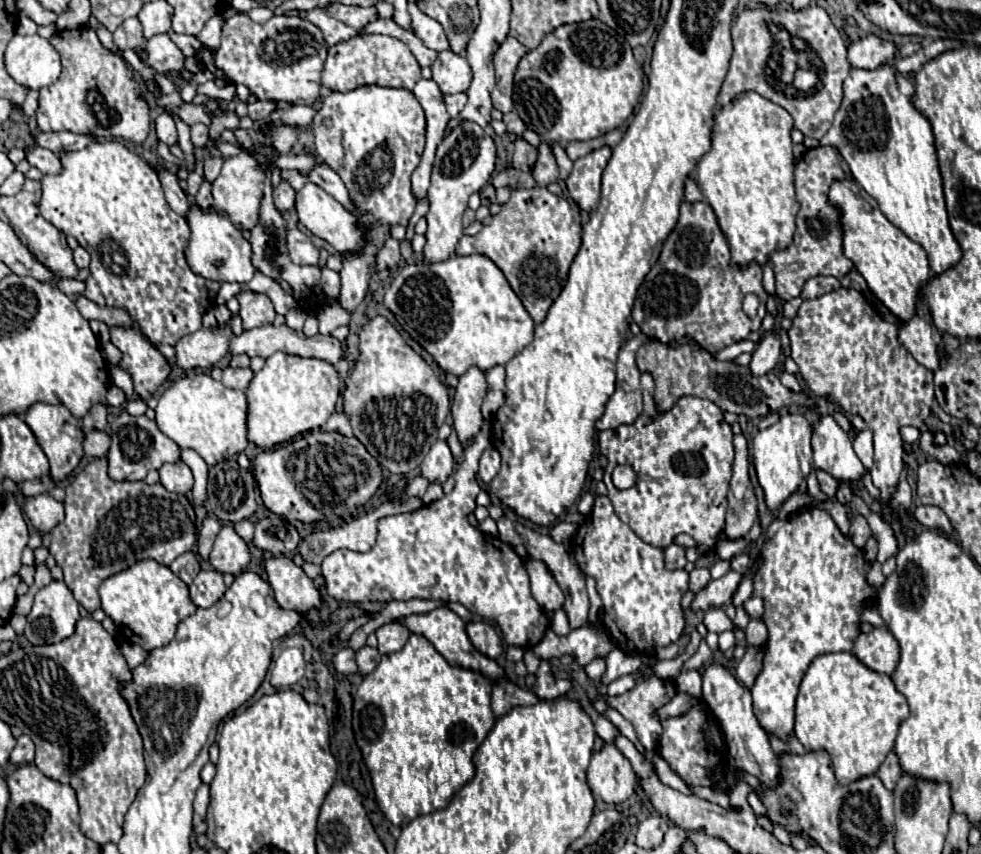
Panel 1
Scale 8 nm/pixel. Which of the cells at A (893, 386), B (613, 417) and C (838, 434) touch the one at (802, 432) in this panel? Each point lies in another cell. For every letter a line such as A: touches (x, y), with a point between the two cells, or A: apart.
A: apart
B: apart
C: touches (811, 448)

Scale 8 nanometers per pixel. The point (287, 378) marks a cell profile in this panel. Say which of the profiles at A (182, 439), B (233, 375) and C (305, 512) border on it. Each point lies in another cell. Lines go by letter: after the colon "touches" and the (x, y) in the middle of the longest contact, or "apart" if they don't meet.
A: touches (246, 417)
B: touches (249, 382)
C: touches (285, 442)

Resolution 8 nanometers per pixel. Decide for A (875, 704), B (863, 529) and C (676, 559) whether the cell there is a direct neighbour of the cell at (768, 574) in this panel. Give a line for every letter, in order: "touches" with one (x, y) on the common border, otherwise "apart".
A: touches (802, 679)
B: touches (854, 543)
C: apart

